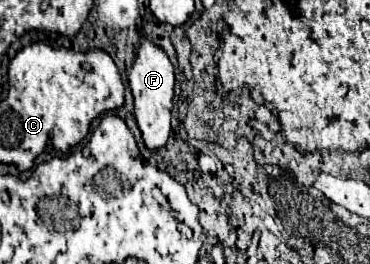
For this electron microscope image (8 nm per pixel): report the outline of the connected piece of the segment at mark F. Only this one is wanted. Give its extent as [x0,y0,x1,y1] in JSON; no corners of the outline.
[128,40,174,152]

